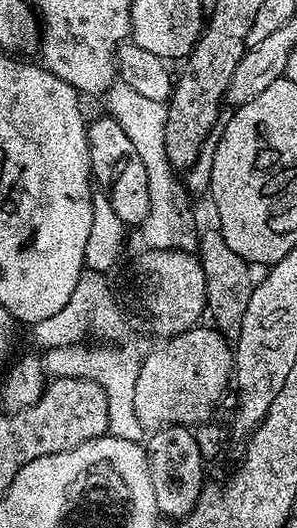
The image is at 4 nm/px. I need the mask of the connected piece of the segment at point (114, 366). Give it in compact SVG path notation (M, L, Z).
M81 344L45 349L42 354L45 371L57 378L88 378L97 382L106 392L108 401L108 434L113 438L140 442L145 437L146 428L134 412L134 384L136 383L137 363L128 362L120 350L111 350L108 344Z

